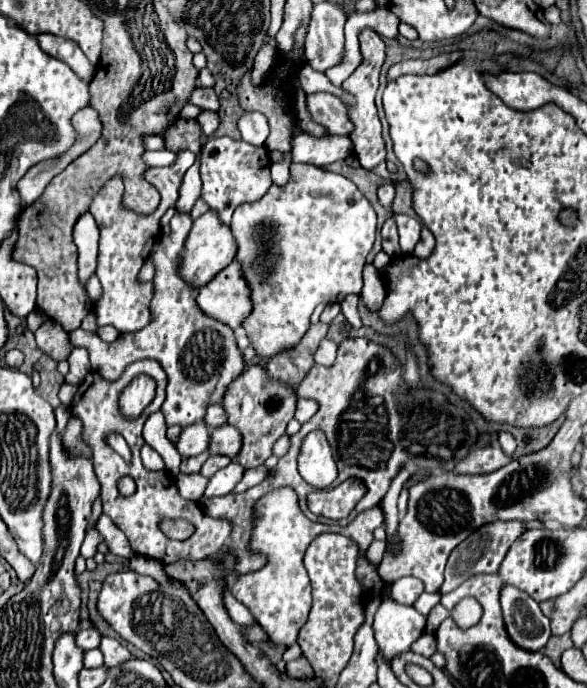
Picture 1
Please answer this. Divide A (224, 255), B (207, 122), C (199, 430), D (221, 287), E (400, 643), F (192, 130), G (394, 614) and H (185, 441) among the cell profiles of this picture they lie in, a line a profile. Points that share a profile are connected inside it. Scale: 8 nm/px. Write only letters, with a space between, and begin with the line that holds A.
A
B
C H
D
E G
F

